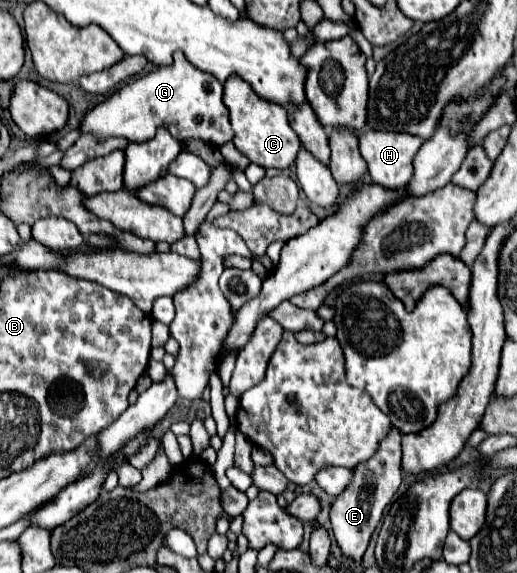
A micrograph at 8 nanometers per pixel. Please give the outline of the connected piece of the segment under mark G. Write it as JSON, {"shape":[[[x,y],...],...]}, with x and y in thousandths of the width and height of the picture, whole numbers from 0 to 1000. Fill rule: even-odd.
{"shape":[[[340,92],[333,113],[309,117],[251,148],[240,148],[217,169],[174,190],[155,211],[155,232],[178,236],[186,246],[240,239],[248,250],[275,250],[294,243],[306,222],[329,229],[344,246],[391,243],[418,257],[453,239],[429,180],[429,148],[414,131],[368,113],[352,92]]]}

